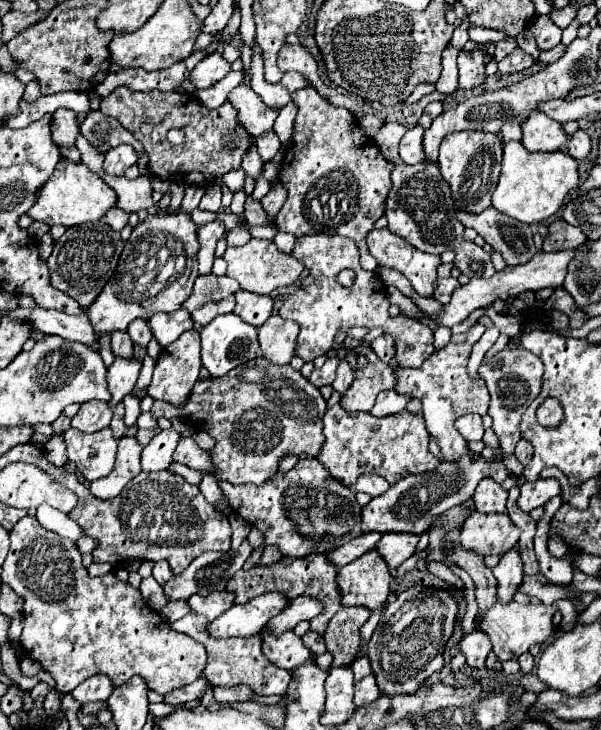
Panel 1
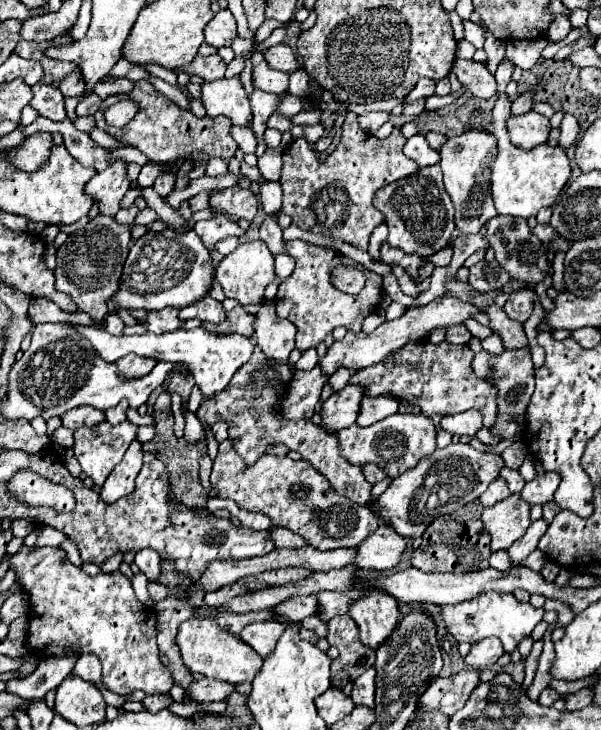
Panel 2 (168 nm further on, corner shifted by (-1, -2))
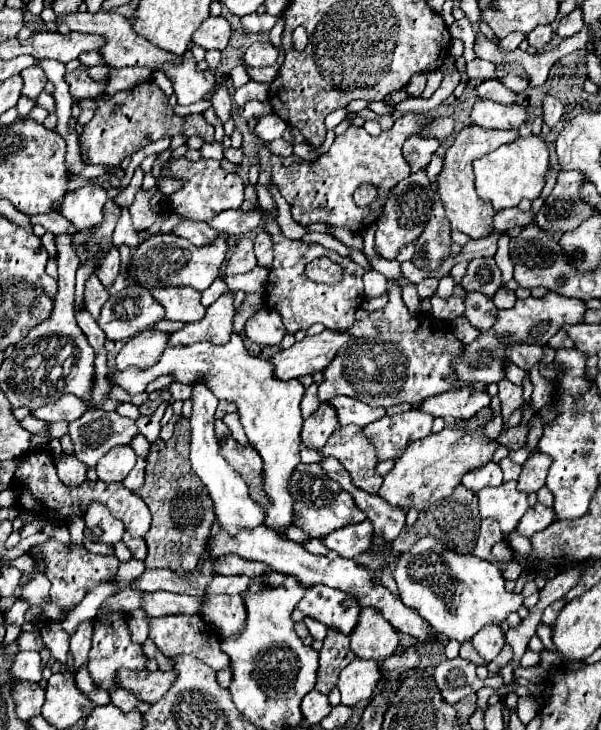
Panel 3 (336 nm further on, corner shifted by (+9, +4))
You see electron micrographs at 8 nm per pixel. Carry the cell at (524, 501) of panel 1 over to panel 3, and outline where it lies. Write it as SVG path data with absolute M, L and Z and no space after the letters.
M536 453L526 459L522 465L522 475L518 479L518 491L536 493L546 485L546 473L552 465L552 459L544 453Z

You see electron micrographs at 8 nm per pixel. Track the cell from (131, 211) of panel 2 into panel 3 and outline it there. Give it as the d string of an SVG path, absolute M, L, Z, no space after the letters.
M136 169L130 185L128 185L126 189L122 189L122 191L114 197L114 203L116 203L120 209L128 209L128 207L134 203L134 197L136 197L136 193L140 191L140 185L142 185L142 177L144 177L144 173L142 173L140 169Z

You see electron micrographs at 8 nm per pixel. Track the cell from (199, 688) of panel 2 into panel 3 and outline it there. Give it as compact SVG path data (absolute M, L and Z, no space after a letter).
M122 669L118 673L118 685L132 691L138 699L154 703L160 701L170 685L174 683L174 671L154 671L154 673L136 673L136 671L128 671Z

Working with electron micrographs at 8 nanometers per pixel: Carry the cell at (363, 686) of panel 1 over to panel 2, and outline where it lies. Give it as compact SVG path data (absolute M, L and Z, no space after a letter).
M374 667L368 669L366 673L362 673L356 681L354 681L354 687L352 687L352 701L354 705L366 705L366 707L374 707L374 677L376 677L376 671Z

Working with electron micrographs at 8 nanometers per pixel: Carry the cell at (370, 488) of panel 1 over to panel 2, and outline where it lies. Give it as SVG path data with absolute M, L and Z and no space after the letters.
M364 463L364 467L362 467L362 473L364 473L364 477L374 485L376 481L380 481L380 479L384 479L386 475L384 475L384 471L380 469L380 467L376 467L374 463Z

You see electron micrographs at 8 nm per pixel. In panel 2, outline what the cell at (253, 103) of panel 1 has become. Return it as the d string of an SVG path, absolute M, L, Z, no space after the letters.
M238 77L202 83L202 105L206 107L208 117L226 115L234 125L242 127L248 127L252 121L250 101Z

